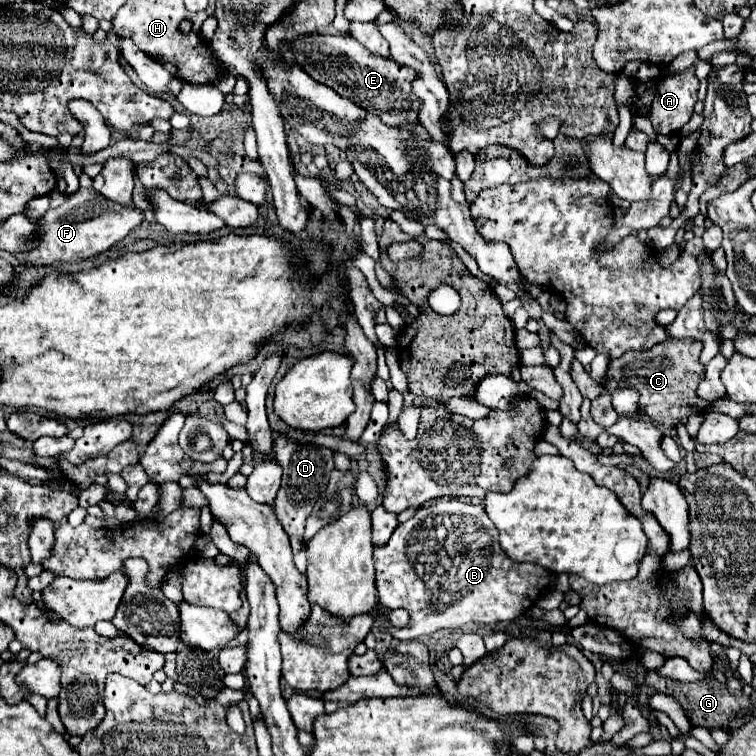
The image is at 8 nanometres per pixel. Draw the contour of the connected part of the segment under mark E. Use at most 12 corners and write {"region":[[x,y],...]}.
{"region":[[313,34],[293,62],[389,126],[419,124],[417,72],[353,36]]}

